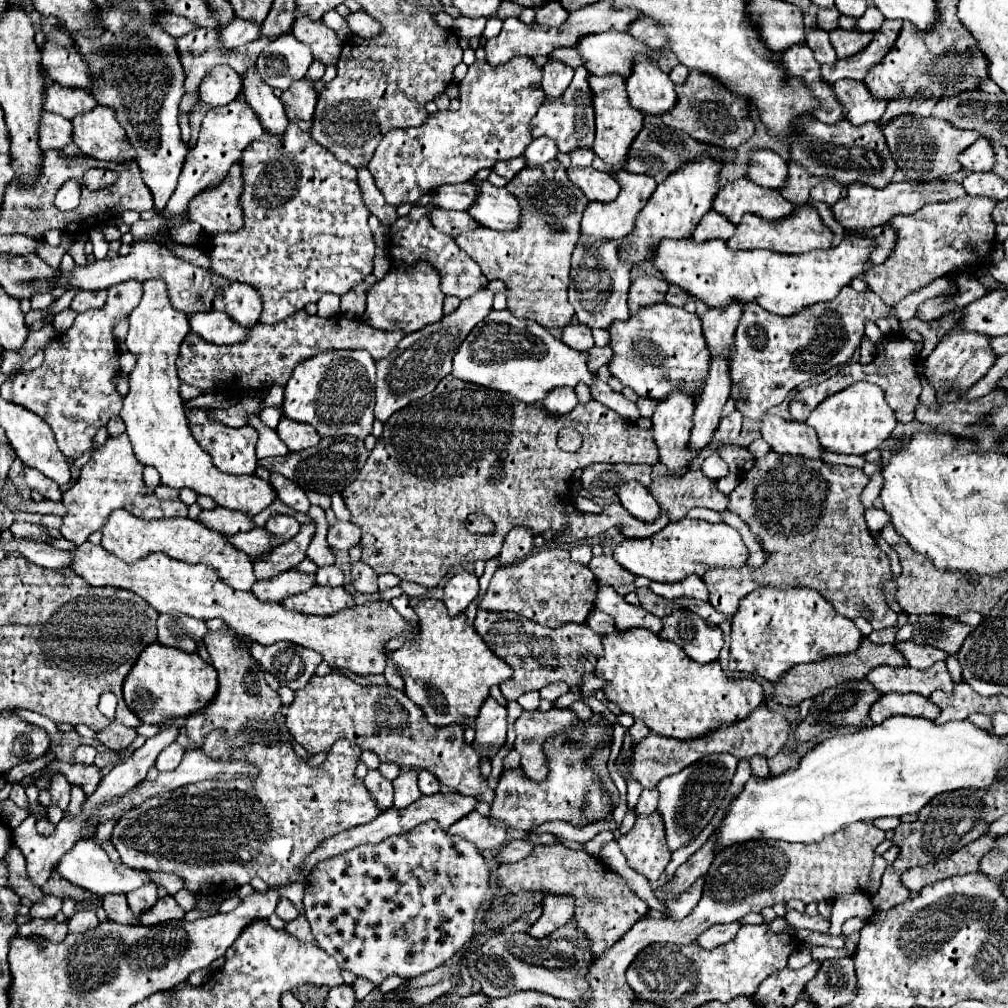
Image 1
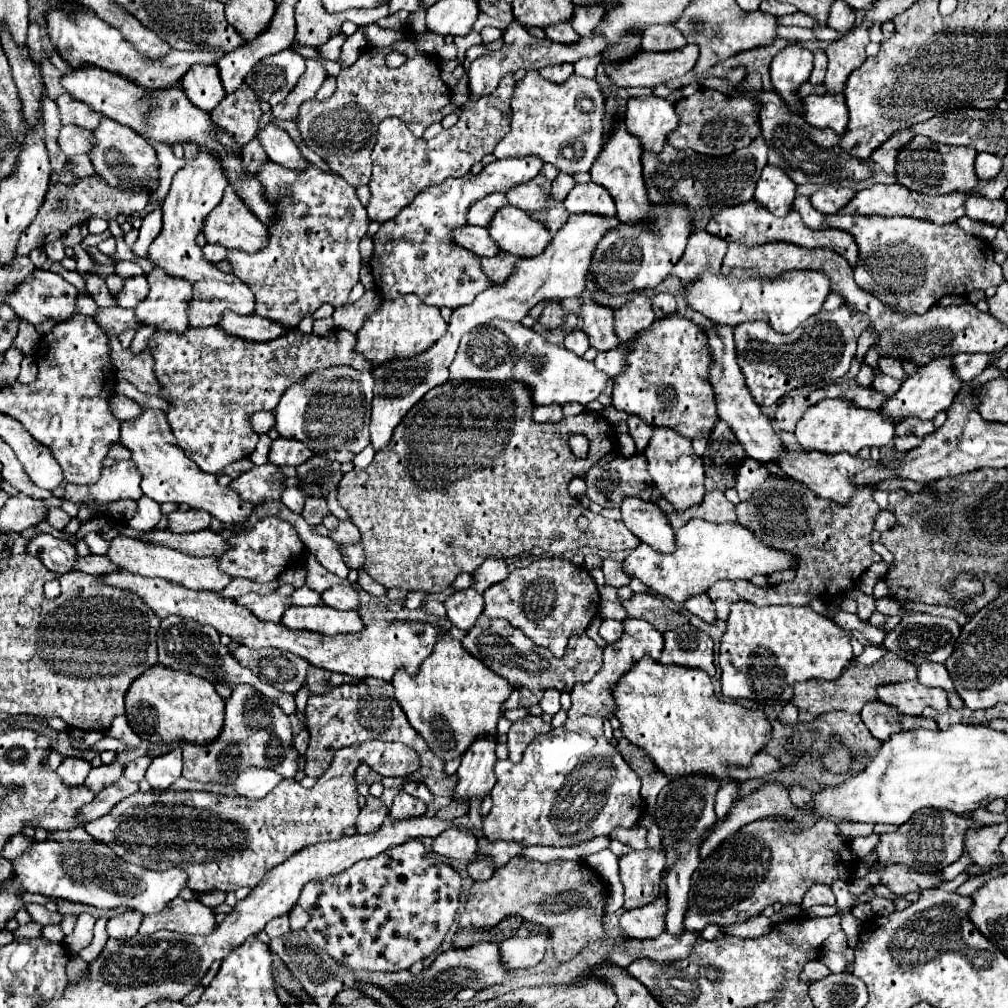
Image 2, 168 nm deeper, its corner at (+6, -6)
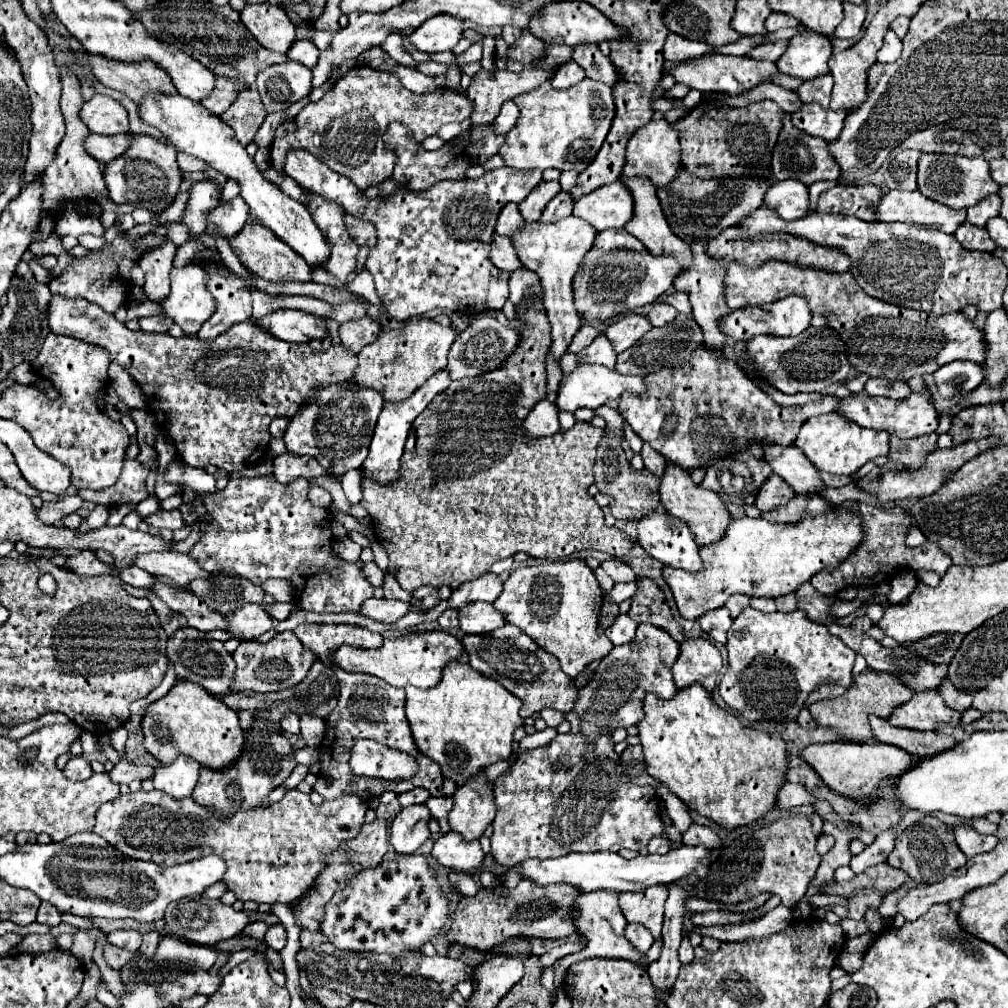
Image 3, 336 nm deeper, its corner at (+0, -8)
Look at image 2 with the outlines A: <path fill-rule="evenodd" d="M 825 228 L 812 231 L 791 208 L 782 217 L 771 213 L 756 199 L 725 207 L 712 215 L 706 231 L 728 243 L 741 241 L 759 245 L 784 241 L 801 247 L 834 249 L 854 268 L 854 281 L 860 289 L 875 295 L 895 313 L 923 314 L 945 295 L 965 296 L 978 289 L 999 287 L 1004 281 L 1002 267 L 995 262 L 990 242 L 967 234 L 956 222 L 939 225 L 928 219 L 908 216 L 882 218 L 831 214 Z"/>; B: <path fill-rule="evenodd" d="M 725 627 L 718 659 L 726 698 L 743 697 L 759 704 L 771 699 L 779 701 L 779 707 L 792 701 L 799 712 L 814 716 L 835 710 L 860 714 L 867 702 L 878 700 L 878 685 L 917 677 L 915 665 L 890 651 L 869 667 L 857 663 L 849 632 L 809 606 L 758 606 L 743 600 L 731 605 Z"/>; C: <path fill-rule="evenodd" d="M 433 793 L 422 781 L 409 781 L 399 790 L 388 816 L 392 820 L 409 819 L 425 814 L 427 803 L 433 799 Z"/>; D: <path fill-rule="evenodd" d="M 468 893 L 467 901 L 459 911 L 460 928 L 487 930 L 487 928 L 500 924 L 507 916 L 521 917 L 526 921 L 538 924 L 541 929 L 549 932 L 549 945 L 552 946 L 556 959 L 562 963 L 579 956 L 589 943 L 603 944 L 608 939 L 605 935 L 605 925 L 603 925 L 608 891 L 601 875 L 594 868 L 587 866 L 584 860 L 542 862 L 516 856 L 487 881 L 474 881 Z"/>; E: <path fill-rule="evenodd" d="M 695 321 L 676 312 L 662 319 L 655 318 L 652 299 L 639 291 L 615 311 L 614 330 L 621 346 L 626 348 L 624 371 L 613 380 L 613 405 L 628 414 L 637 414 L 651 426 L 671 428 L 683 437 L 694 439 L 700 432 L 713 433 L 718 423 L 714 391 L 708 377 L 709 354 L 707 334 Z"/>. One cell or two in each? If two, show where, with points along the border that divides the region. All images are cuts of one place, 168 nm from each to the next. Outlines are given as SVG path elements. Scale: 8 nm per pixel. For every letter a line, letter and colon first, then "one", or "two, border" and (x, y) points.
A: two, border (825, 227), (841, 228), (854, 239), (858, 247), (858, 260), (854, 267)
B: two, border (852, 658), (834, 679), (812, 678), (798, 681), (793, 686), (791, 700)
C: two, border (401, 789), (413, 796), (417, 796), (426, 804)
D: one
E: two, border (656, 319), (638, 333), (621, 344)

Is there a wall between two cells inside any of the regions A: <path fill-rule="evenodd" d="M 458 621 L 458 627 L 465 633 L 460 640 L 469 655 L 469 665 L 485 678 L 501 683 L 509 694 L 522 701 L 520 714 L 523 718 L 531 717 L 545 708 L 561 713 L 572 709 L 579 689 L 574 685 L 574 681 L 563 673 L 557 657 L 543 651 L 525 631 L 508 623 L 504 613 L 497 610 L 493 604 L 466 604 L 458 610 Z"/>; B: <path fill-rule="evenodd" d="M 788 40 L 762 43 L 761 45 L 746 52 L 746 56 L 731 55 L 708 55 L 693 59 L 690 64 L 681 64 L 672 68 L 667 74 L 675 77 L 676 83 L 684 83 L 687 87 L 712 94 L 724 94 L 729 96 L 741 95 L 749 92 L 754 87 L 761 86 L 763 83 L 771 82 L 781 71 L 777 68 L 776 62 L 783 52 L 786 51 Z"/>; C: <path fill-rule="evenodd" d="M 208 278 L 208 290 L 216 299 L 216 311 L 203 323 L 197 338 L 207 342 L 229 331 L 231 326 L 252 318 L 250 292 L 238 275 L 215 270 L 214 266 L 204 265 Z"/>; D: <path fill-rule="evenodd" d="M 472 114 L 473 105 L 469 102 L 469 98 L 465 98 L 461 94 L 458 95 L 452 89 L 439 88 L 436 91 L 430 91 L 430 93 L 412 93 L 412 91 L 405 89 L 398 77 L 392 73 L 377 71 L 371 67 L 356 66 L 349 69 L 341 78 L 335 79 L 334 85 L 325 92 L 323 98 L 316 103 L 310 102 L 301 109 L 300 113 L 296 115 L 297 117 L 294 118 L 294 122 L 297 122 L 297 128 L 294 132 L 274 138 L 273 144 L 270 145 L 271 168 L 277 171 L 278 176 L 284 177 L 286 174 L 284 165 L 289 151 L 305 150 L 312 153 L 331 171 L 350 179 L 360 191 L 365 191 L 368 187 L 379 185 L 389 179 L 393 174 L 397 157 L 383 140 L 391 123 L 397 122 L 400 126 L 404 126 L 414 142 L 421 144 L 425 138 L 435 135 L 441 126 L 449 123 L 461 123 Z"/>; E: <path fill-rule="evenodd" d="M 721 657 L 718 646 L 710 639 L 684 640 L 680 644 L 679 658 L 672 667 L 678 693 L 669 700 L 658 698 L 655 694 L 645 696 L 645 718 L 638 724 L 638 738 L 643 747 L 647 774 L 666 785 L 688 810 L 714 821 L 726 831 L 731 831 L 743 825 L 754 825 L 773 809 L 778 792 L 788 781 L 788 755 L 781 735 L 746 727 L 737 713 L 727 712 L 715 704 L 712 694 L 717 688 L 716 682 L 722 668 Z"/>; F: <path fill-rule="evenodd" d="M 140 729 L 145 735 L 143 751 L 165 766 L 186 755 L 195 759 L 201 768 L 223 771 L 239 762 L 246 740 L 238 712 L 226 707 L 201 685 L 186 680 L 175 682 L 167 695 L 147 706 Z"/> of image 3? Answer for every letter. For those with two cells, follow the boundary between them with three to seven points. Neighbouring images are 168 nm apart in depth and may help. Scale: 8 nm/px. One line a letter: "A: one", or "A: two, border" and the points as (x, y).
A: two, border (507, 623), (488, 633), (465, 634)
B: two, border (745, 57), (757, 60), (764, 59), (775, 63)
C: one
D: one
E: two, border (678, 690), (698, 682), (711, 694)
F: one

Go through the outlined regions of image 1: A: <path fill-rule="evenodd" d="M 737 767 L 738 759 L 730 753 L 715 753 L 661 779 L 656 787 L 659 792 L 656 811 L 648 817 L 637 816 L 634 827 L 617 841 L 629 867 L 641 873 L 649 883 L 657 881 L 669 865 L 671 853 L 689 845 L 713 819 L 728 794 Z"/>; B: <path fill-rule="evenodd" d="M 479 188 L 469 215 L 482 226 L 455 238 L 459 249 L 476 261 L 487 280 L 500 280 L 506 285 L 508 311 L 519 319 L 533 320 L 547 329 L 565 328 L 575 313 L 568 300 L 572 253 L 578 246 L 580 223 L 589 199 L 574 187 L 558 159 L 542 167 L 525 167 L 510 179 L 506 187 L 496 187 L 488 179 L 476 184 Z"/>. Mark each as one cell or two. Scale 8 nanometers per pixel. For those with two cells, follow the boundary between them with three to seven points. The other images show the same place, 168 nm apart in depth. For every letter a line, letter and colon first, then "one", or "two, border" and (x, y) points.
A: two, border (656, 809), (664, 826), (664, 838), (670, 853)
B: two, border (506, 187), (517, 200), (520, 209), (519, 225), (507, 230), (494, 230), (482, 226)

